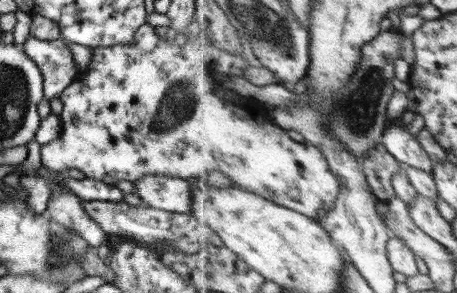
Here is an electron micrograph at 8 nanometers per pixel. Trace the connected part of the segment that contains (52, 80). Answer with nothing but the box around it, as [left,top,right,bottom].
[23,36,80,101]

